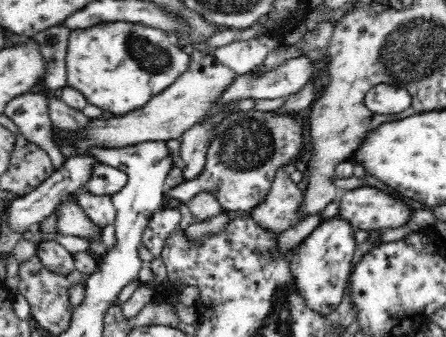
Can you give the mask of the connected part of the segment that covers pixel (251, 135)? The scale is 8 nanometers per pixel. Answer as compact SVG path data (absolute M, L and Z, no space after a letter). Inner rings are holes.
M239 110L228 115L218 125L218 139L213 138L210 143L204 170L200 176L193 178L173 188L165 188L161 194L165 199L175 199L187 203L200 192L215 192L217 202L221 204L223 211L231 215L250 216L255 207L263 205L275 179L275 171L279 167L293 163L295 157L299 157L305 151L305 133L303 127L307 125L305 117L299 112L295 116L273 116L270 111L261 112Z

